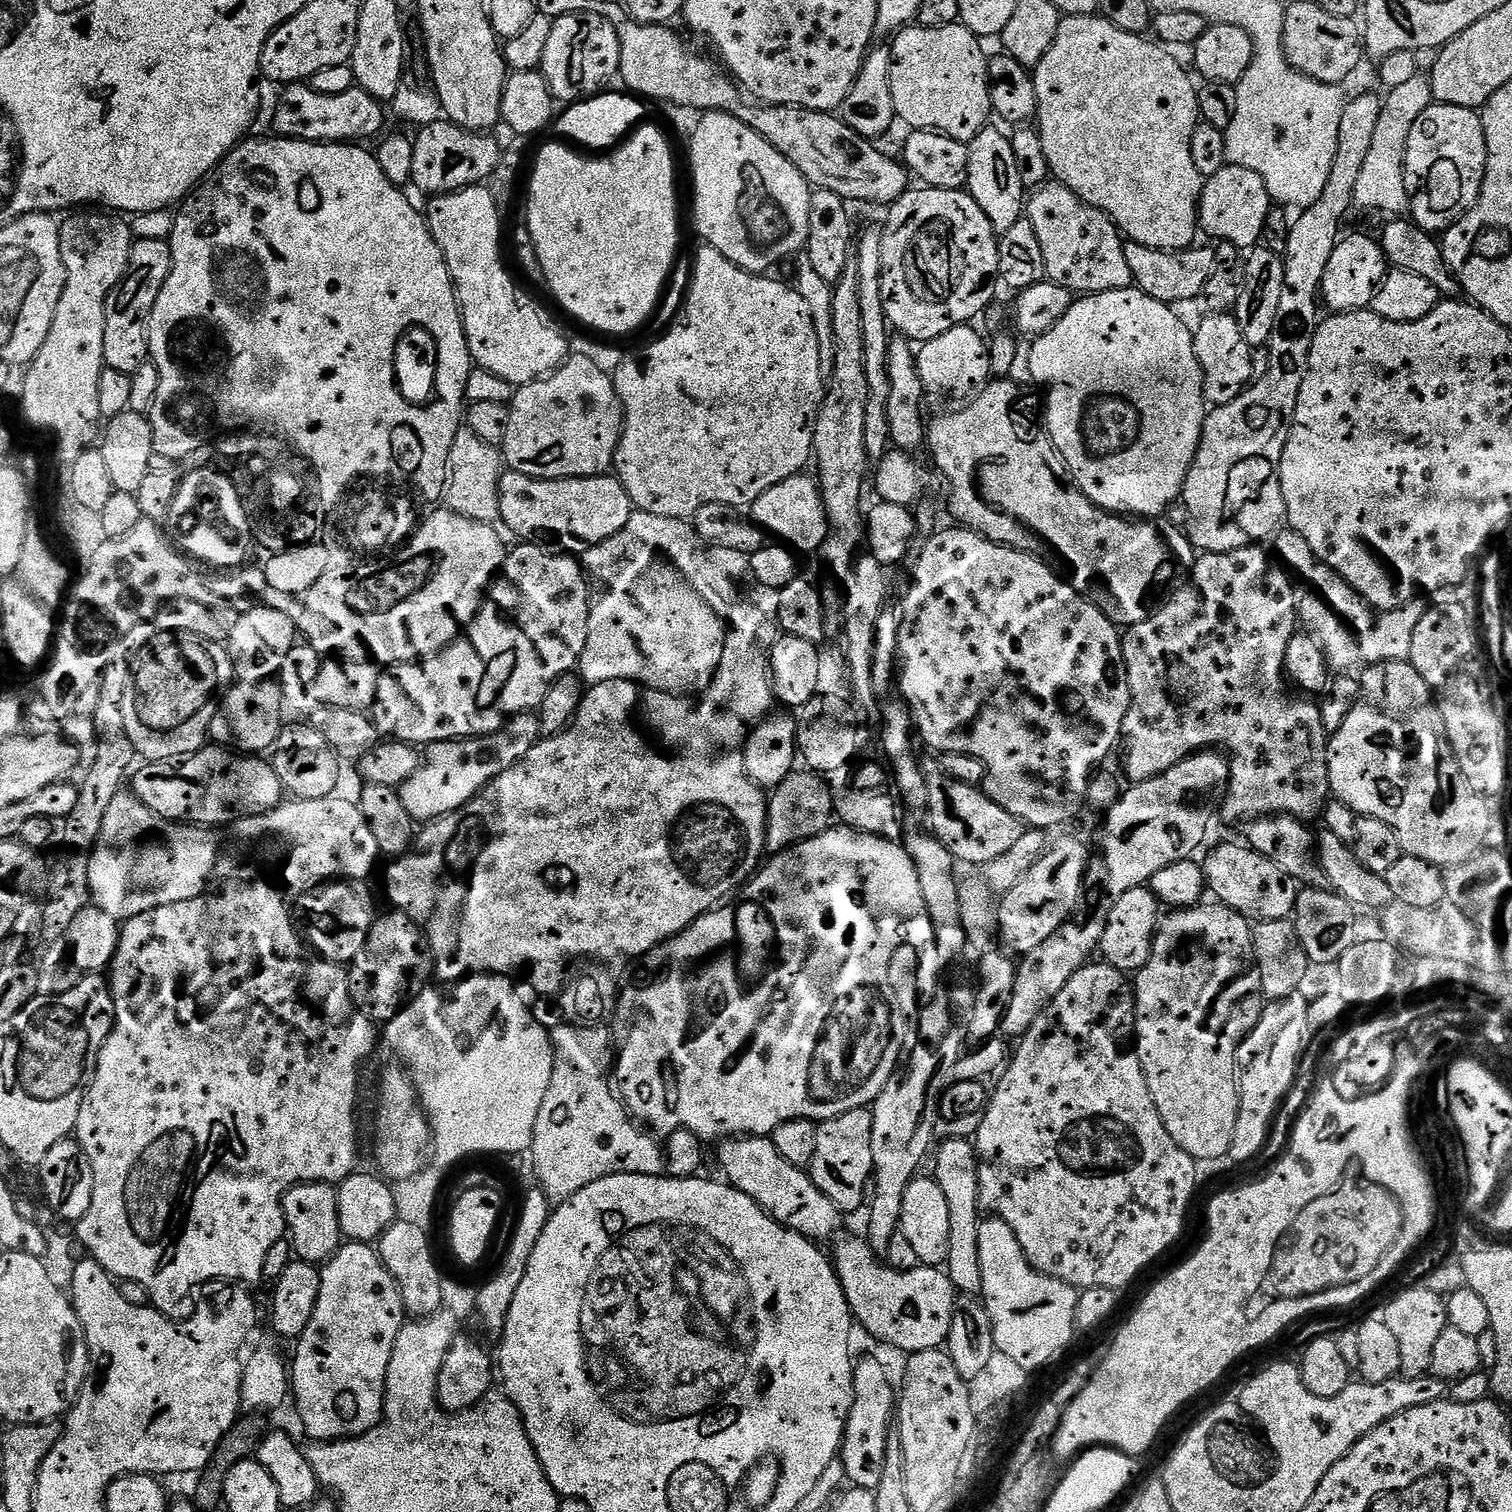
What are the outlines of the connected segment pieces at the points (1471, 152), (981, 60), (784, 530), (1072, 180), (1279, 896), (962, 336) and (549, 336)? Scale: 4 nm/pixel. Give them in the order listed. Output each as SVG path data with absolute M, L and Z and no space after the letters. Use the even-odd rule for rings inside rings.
M1433 103L1426 110L1422 110L1418 122L1414 122L1414 130L1410 130L1410 142L1406 142L1406 154L1404 155L1404 174L1403 179L1406 182L1406 190L1408 191L1408 204L1412 213L1410 219L1413 224L1417 224L1422 230L1433 234L1443 234L1447 232L1450 226L1454 226L1462 219L1466 213L1474 206L1474 202L1480 196L1480 191L1484 185L1484 175L1488 169L1488 143L1484 137L1484 122L1481 113L1474 108L1463 108L1462 106L1450 106L1449 104Z
M957 22L946 26L945 28L925 28L923 26L909 26L901 28L899 32L891 37L890 47L892 49L892 61L890 62L890 94L894 94L894 110L897 117L901 121L905 120L912 130L919 130L921 132L940 132L944 136L949 136L955 140L969 141L982 131L983 128L989 127L990 121L993 119L994 113L992 110L992 103L990 102L990 90L988 79L988 62L989 57L984 56L984 48L981 37L975 36L969 28L965 28L963 24Z
M808 474L786 478L778 486L766 490L750 506L750 519L753 524L760 525L765 533L772 532L777 541L797 553L819 553L828 533L828 515L824 509L824 499L820 493L820 485Z
M1099 14L1064 16L1058 26L1058 34L1054 34L1054 46L1046 50L1046 58L1042 58L1042 62L1034 70L1038 94L1036 120L1042 138L1042 150L1046 150L1048 171L1054 177L1055 183L1065 184L1067 188L1074 190L1074 194L1078 194L1078 198L1082 198L1082 202L1090 202L1090 206L1102 209L1128 240L1158 250L1181 252L1183 248L1193 247L1197 243L1200 195L1204 192L1206 177L1198 174L1198 166L1194 166L1194 158L1190 154L1190 138L1194 138L1194 130L1197 124L1201 123L1200 107L1196 97L1198 88L1195 83L1192 85L1193 77L1191 75L1188 77L1184 73L1183 66L1171 54L1173 55L1167 47L1161 46L1155 39L1118 30L1118 26L1114 26Z
M1220 844L1202 860L1204 882L1219 903L1242 914L1250 922L1286 920L1296 911L1298 885L1286 870L1274 866L1270 858L1262 858L1253 848L1236 844Z
M971 323L959 324L946 330L946 334L938 334L938 338L930 338L919 345L916 352L918 378L929 401L967 402L993 379L989 341L983 340L972 327Z
M487 186L463 188L444 196L433 196L427 203L428 229L432 232L434 242L438 242L452 275L452 285L456 287L460 313L464 315L464 329L473 361L479 367L490 370L490 374L498 374L498 378L506 378L506 382L517 386L552 375L570 355L568 340L564 337L563 330L552 321L551 314L538 301L523 296L516 289L511 274L504 269L504 260L500 257L502 211L495 204L490 190Z

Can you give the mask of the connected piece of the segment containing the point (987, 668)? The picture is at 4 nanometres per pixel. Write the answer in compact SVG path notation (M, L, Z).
M951 526L945 532L941 530L933 531L932 535L923 541L924 549L920 552L920 558L916 562L916 569L912 572L912 585L908 588L908 593L904 596L904 612L900 616L900 655L898 657L898 692L899 695L908 704L908 709L912 711L912 722L915 731L936 751L936 754L946 752L957 752L958 754L966 754L978 758L978 762L984 764L984 783L982 791L984 791L991 800L998 806L1002 806L1002 810L1006 810L1010 814L1014 814L1014 818L1021 820L1029 829L1032 830L1049 830L1048 828L1056 828L1059 824L1064 824L1076 811L1079 810L1080 804L1085 803L1084 795L1088 789L1090 777L1101 767L1100 764L1108 755L1117 751L1120 743L1120 731L1122 730L1122 722L1126 722L1126 710L1130 710L1130 682L1128 675L1124 669L1124 646L1122 643L1122 632L1117 625L1113 624L1110 618L1106 618L1106 614L1098 605L1092 603L1088 597L1084 596L1078 590L1074 590L1067 579L1051 563L1045 562L1041 557L1033 556L1030 552L1023 552L1021 548L1008 548L1005 544L995 544L990 542L986 537L971 532L963 526Z

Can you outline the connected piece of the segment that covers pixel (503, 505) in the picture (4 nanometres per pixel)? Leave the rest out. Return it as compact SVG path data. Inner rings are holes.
M505 471L500 477L500 520L520 542L547 546L564 554L582 554L606 538L614 538L633 514L632 499L615 475L575 476L569 480L539 480L521 472Z

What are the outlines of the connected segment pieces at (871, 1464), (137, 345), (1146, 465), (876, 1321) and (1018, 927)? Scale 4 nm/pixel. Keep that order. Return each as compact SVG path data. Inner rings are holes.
M872 1356L855 1361L852 1370L852 1409L844 1427L838 1459L844 1467L849 1485L875 1490L882 1482L882 1466L886 1462L886 1438L894 1420L894 1384L888 1381L888 1372Z
M136 240L132 246L132 257L130 258L130 266L128 267L128 273L124 275L124 279L121 280L117 288L114 289L108 295L108 301L106 302L106 334L104 335L104 363L107 367L114 370L122 370L122 374L132 377L134 373L138 371L144 364L149 363L150 357L148 355L148 319L150 314L154 310L154 302L158 302L158 294L162 290L162 286L166 282L166 278L170 274L172 269L172 246L168 240Z
M1133 286L1122 290L1099 292L1093 296L1080 296L1073 299L1072 304L1058 318L1058 322L1050 330L1035 337L1032 346L1027 349L1030 356L1030 374L1036 384L1048 387L1048 412L1046 408L1046 427L1058 454L1068 467L1072 483L1079 488L1090 502L1094 502L1107 512L1123 514L1128 518L1160 518L1172 503L1179 501L1184 494L1186 476L1190 474L1194 458L1198 454L1198 446L1204 429L1206 401L1204 398L1204 375L1198 362L1198 354L1194 350L1194 332L1187 328L1169 305L1150 298L1145 292Z
M863 1235L843 1236L835 1241L836 1249L830 1256L855 1323L859 1327L861 1324L874 1339L893 1344L903 1354L943 1349L948 1343L958 1295L947 1271L936 1266L921 1266L909 1272L895 1272L885 1267Z
M1064 836L1061 840L1051 841L1050 847L1043 856L1014 882L1010 891L1003 893L998 900L999 927L998 940L1009 953L1023 954L1030 950L1042 946L1050 934L1054 934L1065 924L1067 920L1072 919L1072 913L1076 911L1077 904L1080 903L1081 895L1084 891L1084 875L1088 869L1090 859L1090 848L1083 844L1076 836Z

